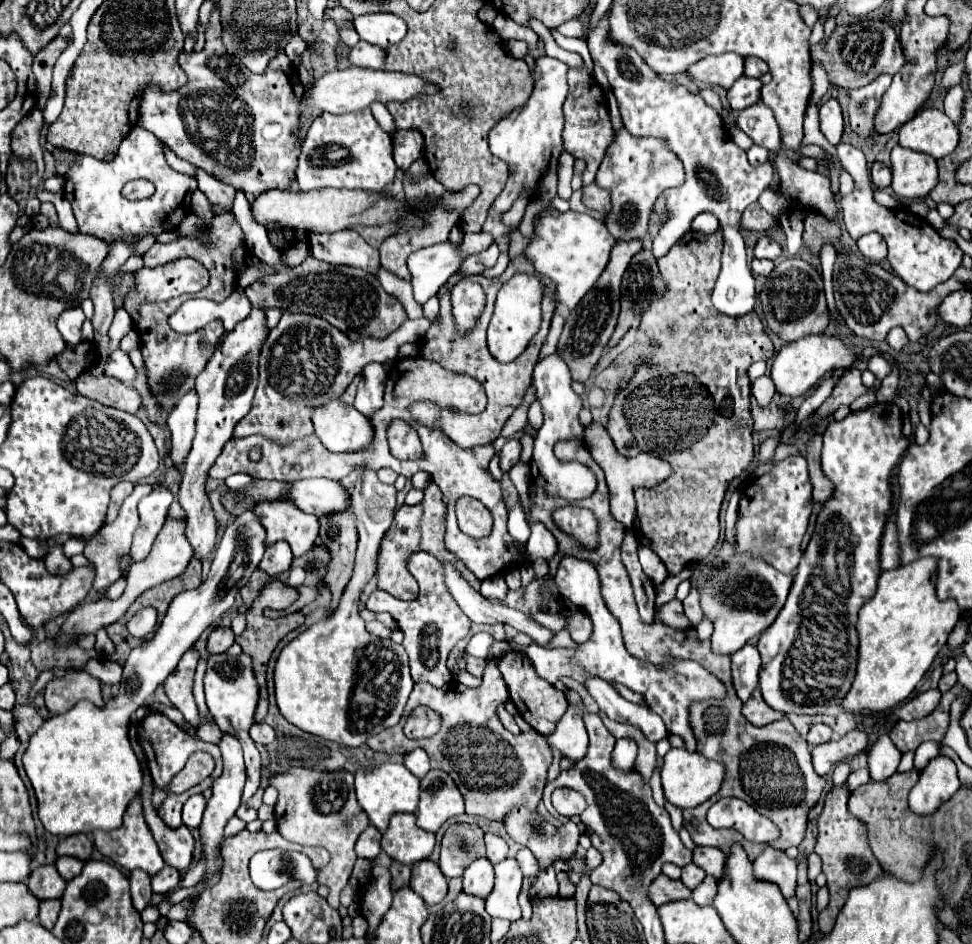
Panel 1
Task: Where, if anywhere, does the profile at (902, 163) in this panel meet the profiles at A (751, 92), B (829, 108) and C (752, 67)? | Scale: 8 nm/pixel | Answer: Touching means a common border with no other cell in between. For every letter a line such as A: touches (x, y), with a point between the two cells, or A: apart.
A: apart
B: apart
C: apart

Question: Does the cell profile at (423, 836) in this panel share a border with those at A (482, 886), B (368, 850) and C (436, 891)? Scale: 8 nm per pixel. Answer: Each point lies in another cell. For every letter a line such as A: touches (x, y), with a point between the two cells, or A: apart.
A: apart
B: touches (380, 841)
C: touches (420, 860)

